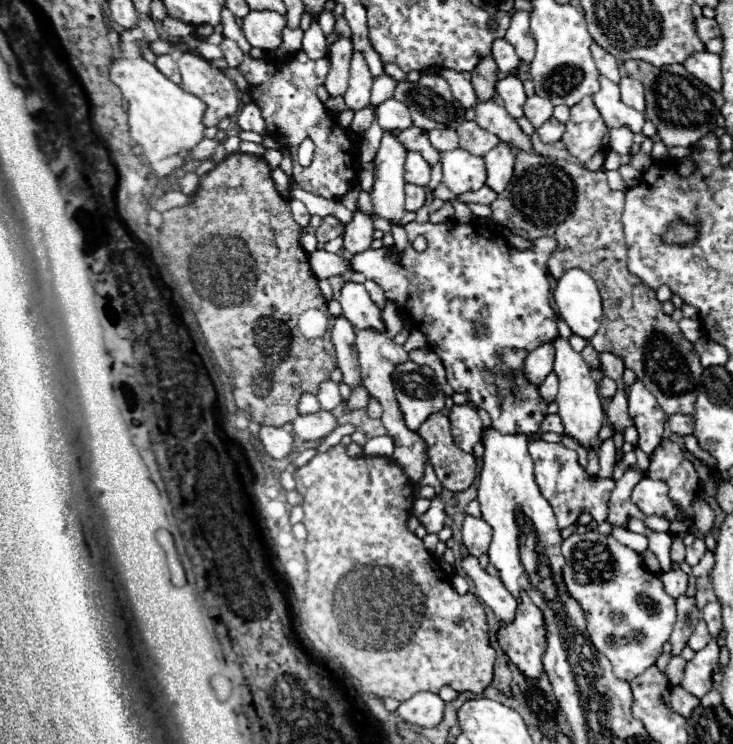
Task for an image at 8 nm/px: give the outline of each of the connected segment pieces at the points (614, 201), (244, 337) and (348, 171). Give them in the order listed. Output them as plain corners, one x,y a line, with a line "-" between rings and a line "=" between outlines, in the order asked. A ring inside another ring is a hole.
511,146
511,152
515,154
515,174
511,184
495,198
491,204
493,210
493,220
499,222
501,226
509,228
511,232
515,230
517,236
535,242
537,238
551,236
557,240
555,252
549,256
549,272
553,278
561,278
567,270
571,268
581,268
587,272
603,298
603,322
597,334
589,340
595,352
611,352
619,356
625,364
625,368
633,370
637,380
647,386
647,390
657,398
661,410
671,416
671,414
693,414
693,400
697,398
697,384
701,384
701,362
699,356
689,340
683,338
679,324
671,320
671,316
665,316
661,310
661,302
655,298
655,292
649,292
627,270
627,246
623,238
623,228
621,228
621,214
625,206
625,192
621,190
611,190
607,186
607,176
603,170
589,172
587,168
581,168
581,164
567,162
567,160
557,160
533,152
523,152
515,146
=
229,154
225,162
199,178
199,186
191,198
187,206
171,208
163,214
159,248
171,276
179,282
183,300
195,312
207,348
231,380
237,408
249,412
257,424
285,426
297,416
301,394
317,394
319,384
337,366
329,334
303,338
297,328
297,320
305,310
327,310
317,278
309,268
309,256
299,244
301,226
293,220
289,202
277,192
271,180
271,168
261,156
=
223,8
221,12
221,22
225,26
223,36
225,38
233,38
239,48
243,50
245,58
243,62
237,66
237,70
243,74
243,78
249,84
249,94
253,98
253,102
259,106
261,116
267,124
267,134
281,142
283,148
287,148
291,152
293,158
293,178
295,182
307,190
313,192
317,196
329,198
329,200
341,200
341,196
347,192
347,188
351,186
355,174
357,174
357,144
351,132
347,132
343,126
339,126
331,116
331,112
325,108
325,104
319,100
317,96
317,86
321,86
325,82
325,76
329,72
329,58
319,58
319,60
311,60
305,56
303,50
299,50
295,54
295,58
287,58
287,60
259,60
259,58
251,58
251,44
245,40
235,16
-
305,138
313,138
315,142
315,158
311,162
309,168
301,168
297,162
297,146
301,144
301,140

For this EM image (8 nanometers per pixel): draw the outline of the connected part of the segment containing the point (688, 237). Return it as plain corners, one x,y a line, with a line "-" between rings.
673,226
665,234
665,242
675,242
675,244
691,244
695,238
695,226

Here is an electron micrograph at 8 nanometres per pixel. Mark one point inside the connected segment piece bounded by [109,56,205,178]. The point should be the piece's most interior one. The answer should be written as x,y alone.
163,118

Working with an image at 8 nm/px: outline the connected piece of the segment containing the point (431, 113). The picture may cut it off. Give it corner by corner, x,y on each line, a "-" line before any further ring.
433,74
433,76
421,76
417,82
399,82
397,88
395,88
395,98
399,102
403,102
411,116
413,116
413,122
417,128
421,130
435,130
435,128
457,128
457,124
461,124
465,118
465,110
461,108
461,104
453,98
451,94
451,88
447,84
445,78
441,78
439,74

